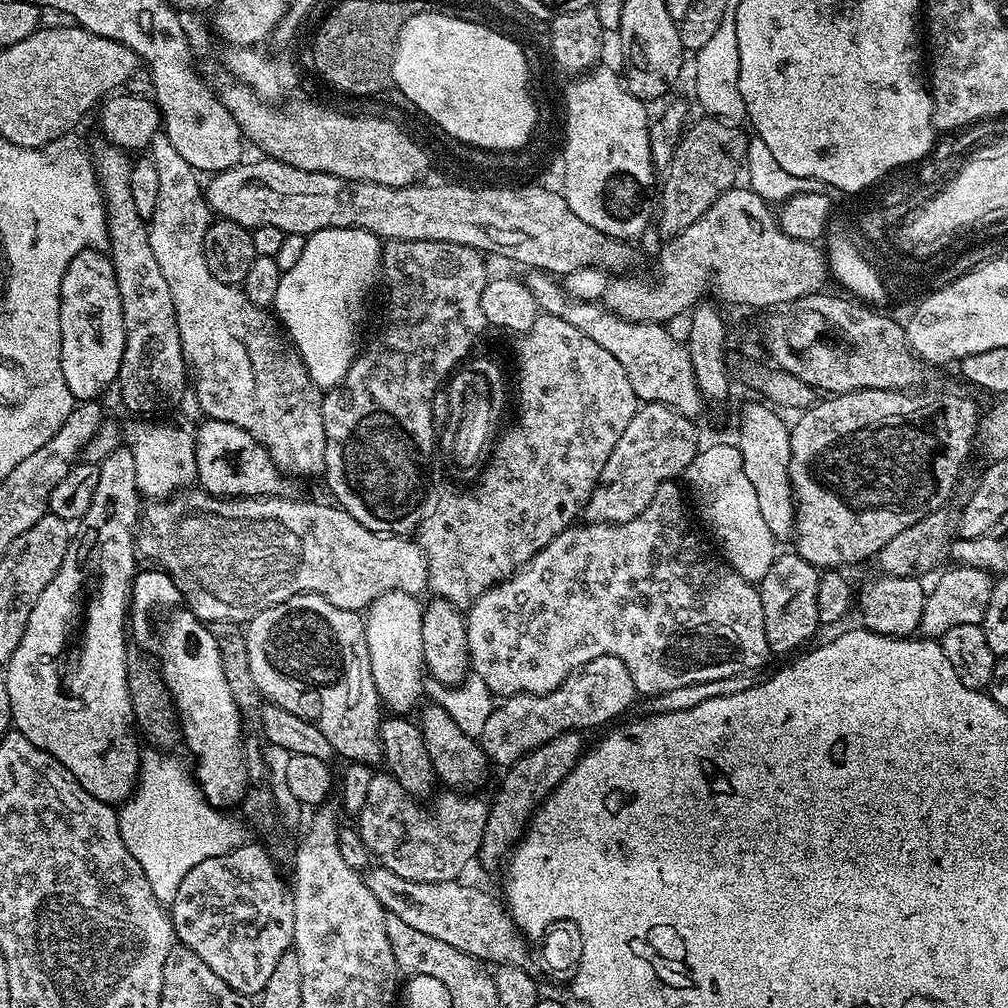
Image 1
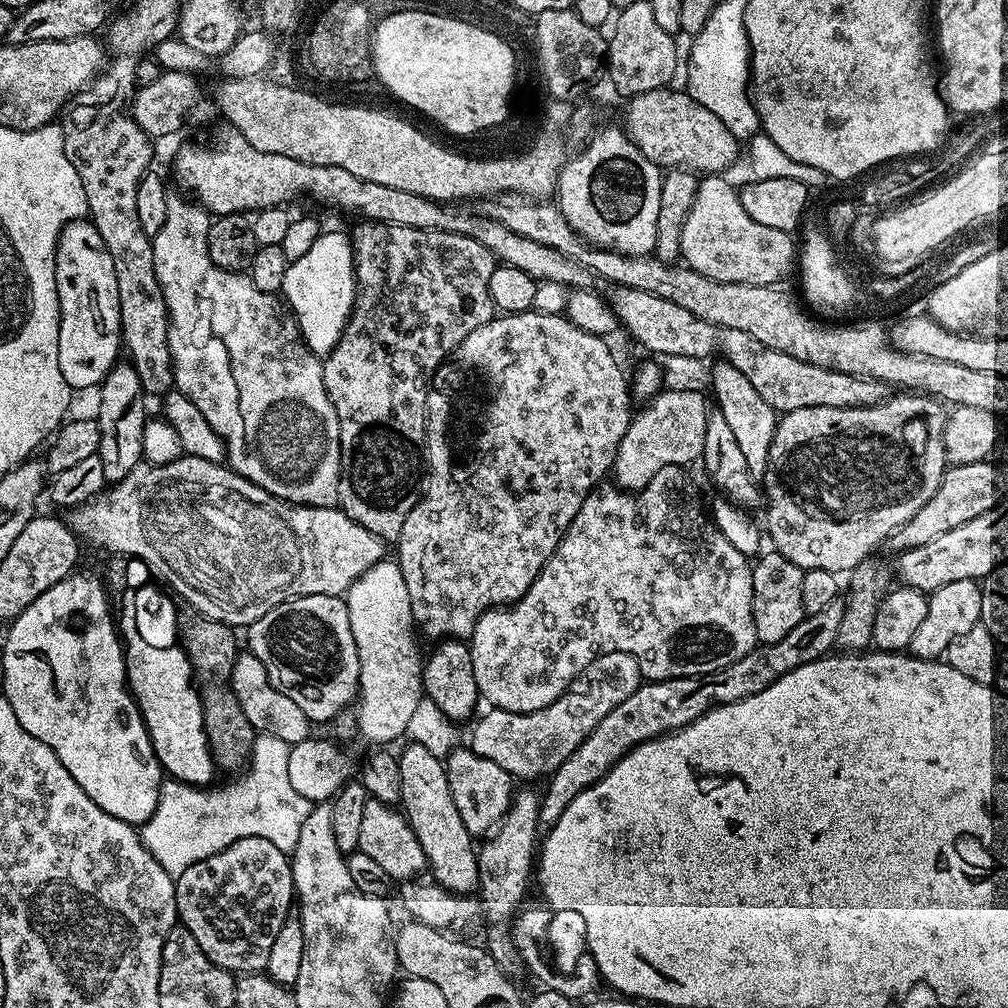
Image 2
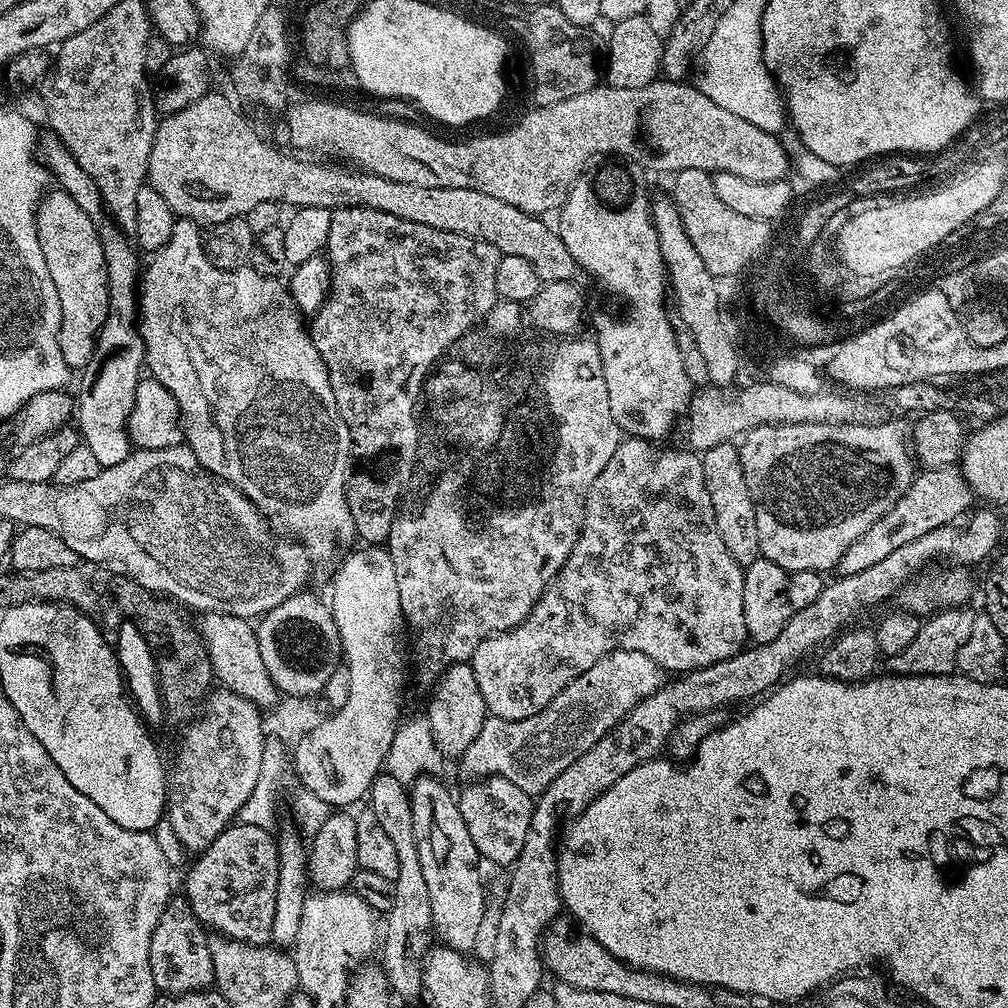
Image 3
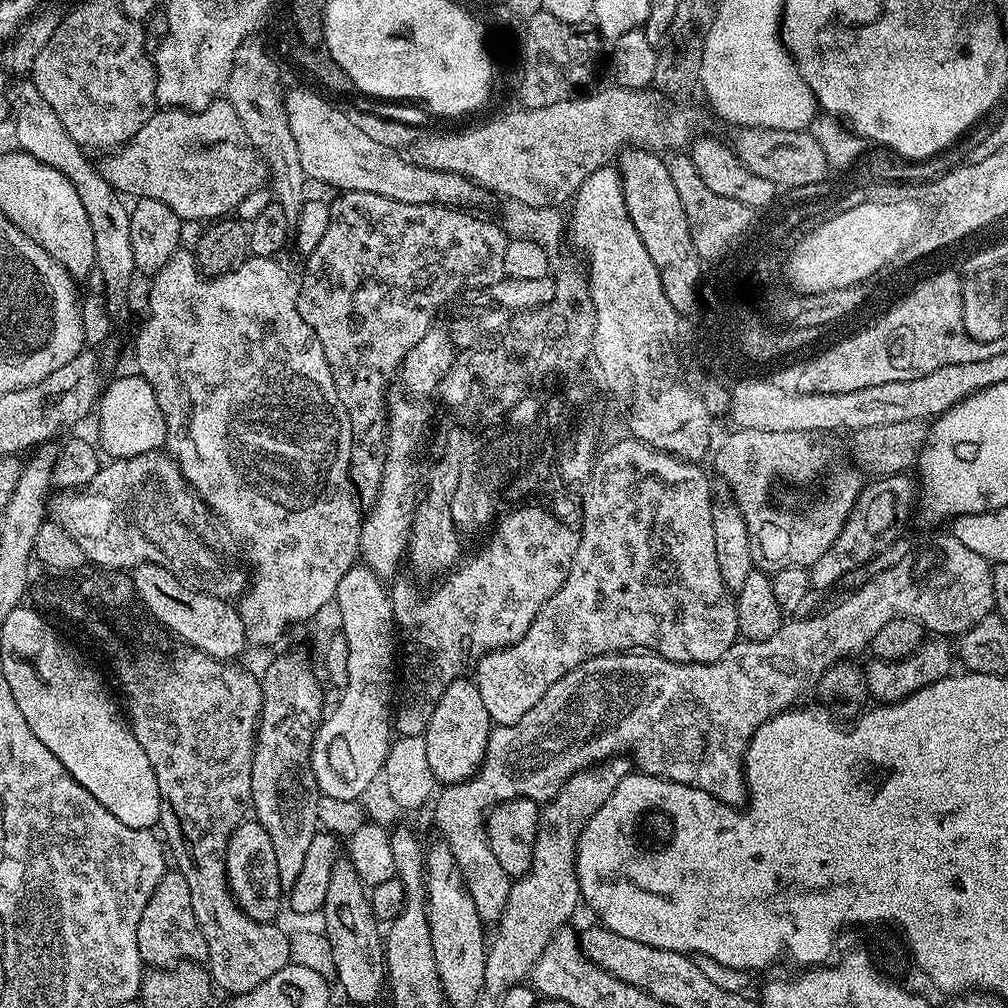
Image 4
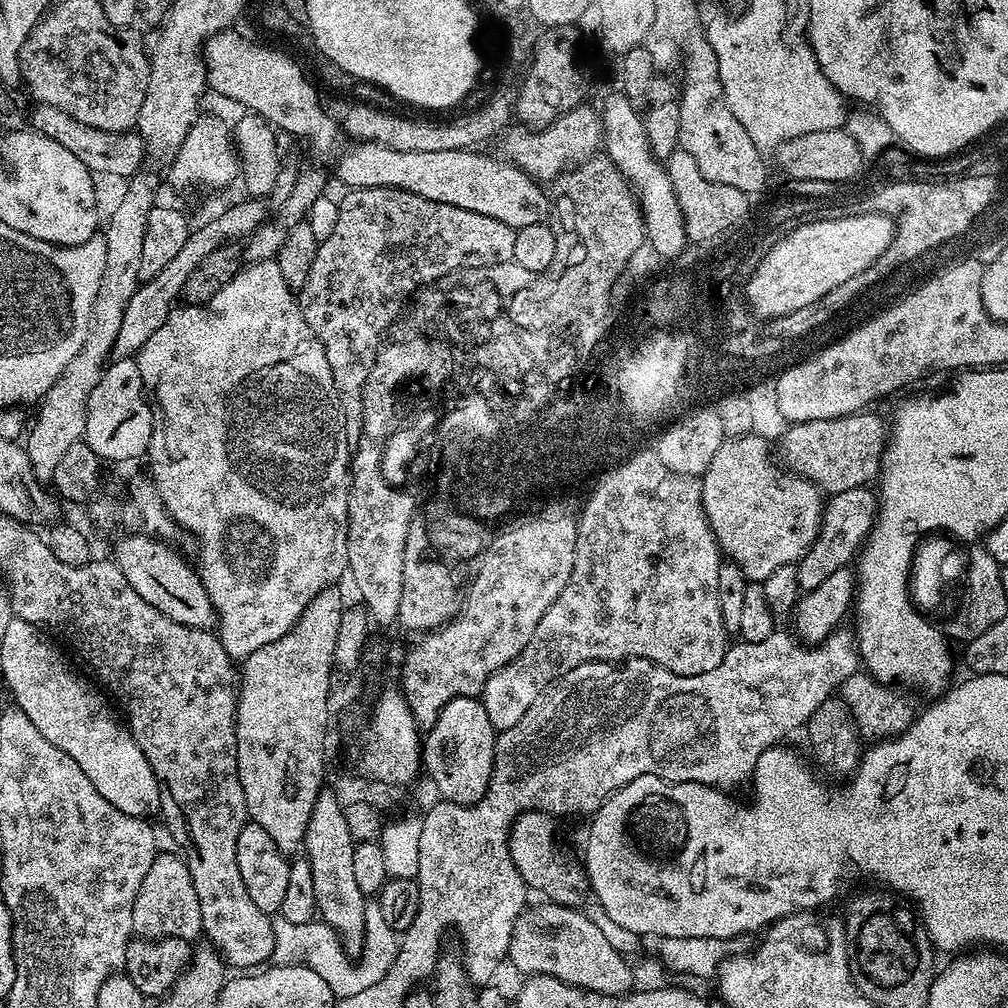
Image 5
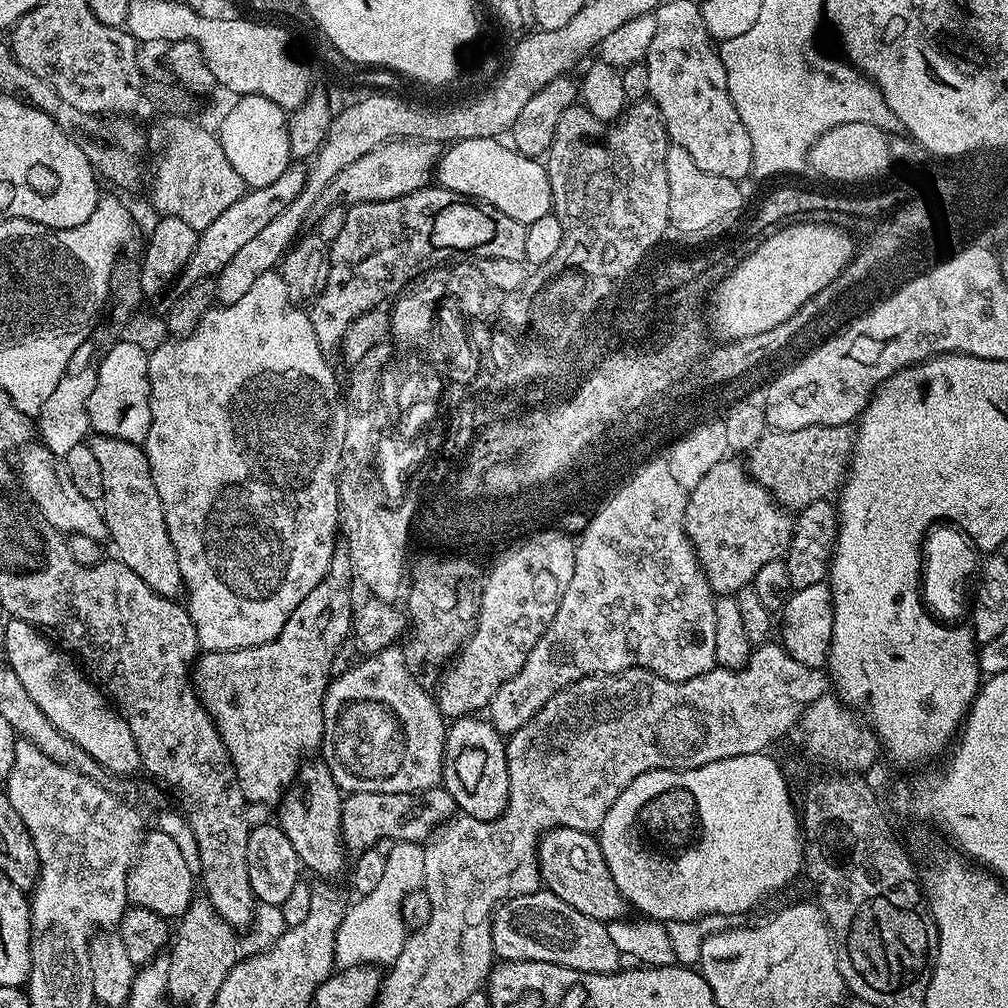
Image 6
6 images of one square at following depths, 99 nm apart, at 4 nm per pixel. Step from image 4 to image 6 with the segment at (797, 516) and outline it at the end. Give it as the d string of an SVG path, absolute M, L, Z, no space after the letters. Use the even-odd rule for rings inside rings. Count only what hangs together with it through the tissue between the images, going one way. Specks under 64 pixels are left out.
M725 458L698 482L688 492L688 505L686 506L686 518L684 529L688 535L688 541L696 556L700 560L700 568L713 593L720 596L731 596L751 585L752 579L766 566L766 562L779 560L787 553L792 537L793 517L785 509L781 508L762 485L752 479L747 467L740 464L736 458Z

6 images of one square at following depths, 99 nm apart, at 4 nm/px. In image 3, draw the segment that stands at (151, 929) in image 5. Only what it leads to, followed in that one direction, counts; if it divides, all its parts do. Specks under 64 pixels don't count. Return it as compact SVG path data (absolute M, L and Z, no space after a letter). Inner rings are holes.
M173 895L166 910L162 910L162 918L158 926L154 926L150 938L150 970L154 974L157 993L181 996L187 992L203 992L215 985L214 958L210 958L209 939L195 907L183 895Z

